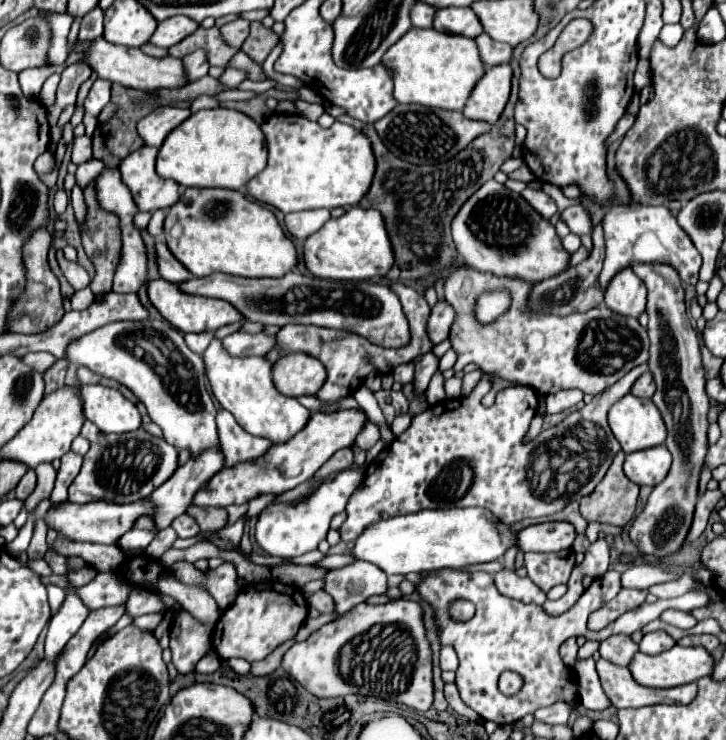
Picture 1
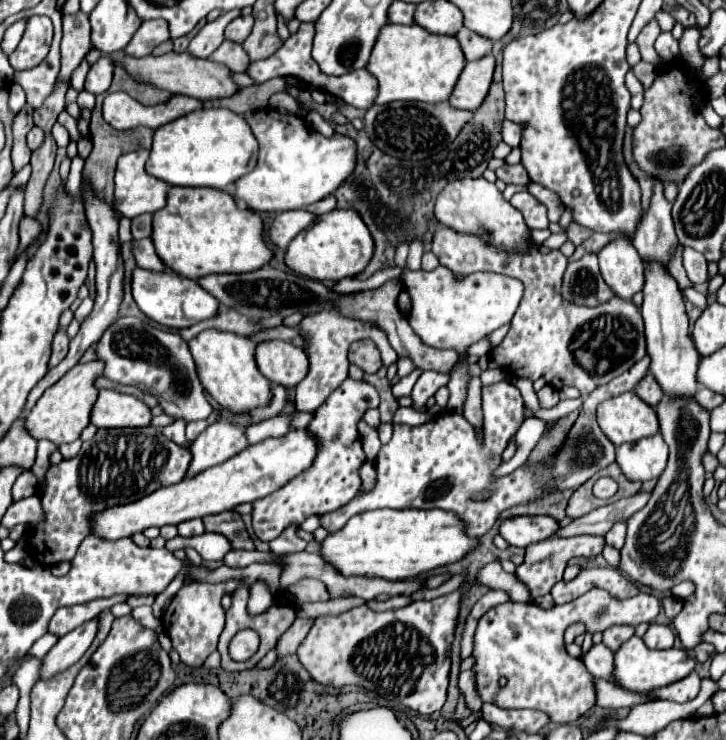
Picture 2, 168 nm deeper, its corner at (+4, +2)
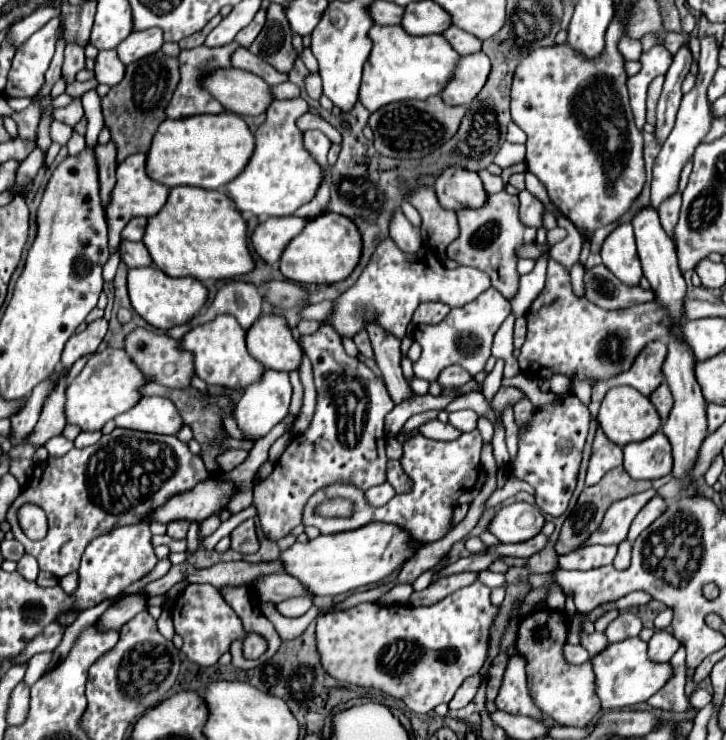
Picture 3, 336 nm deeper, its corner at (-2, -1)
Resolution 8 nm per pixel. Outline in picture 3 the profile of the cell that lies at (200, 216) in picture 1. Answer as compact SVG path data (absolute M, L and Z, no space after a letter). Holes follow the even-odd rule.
M170 189L166 205L158 215L148 217L142 243L154 265L170 277L196 277L198 281L232 279L254 269L246 243L246 221L242 221L224 189Z

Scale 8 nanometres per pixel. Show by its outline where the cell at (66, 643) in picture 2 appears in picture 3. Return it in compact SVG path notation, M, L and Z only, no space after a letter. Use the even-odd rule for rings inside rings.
M134 593L134 595L128 595L124 599L120 599L118 603L114 603L112 607L108 607L104 611L104 615L100 617L102 621L102 629L120 629L124 623L128 623L134 615L138 615L140 611L148 609L146 605L148 597L142 595L142 593Z

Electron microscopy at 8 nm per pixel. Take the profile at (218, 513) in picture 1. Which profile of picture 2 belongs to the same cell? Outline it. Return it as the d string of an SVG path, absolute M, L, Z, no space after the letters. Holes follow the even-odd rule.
M226 510L224 514L214 514L208 518L202 518L206 532L218 532L224 534L230 542L232 548L242 548L242 550L254 550L254 542L248 536L244 522L240 518L238 512L234 510Z

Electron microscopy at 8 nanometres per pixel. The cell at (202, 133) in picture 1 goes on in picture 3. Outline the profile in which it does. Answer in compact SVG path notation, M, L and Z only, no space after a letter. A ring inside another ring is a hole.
M194 115L186 119L166 119L154 133L146 173L166 187L192 185L202 189L220 189L230 183L254 153L254 135L240 115Z

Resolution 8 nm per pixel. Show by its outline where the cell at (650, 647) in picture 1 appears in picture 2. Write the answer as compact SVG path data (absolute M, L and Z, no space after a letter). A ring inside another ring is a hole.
M650 624L648 632L644 634L644 644L648 648L670 648L674 644L674 632L670 626L664 624Z

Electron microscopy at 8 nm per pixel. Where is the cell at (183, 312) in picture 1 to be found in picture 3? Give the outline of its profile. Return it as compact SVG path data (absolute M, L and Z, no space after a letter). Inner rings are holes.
M150 265L150 267L138 267L138 269L128 271L128 295L130 295L130 303L132 303L134 311L144 321L148 321L156 329L166 331L166 329L170 329L174 325L186 323L192 317L196 317L198 311L206 303L208 291L194 277L180 277L180 279L168 277L158 267Z

